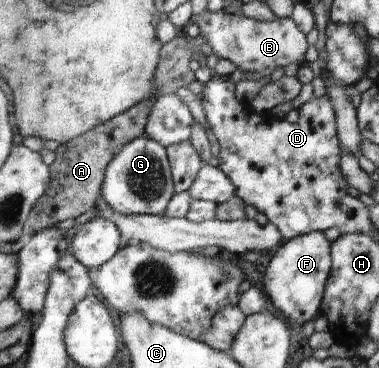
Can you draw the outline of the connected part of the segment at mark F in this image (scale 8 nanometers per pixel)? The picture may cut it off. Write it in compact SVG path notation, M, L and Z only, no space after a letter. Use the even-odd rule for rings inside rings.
M310 232L288 240L280 246L280 250L270 260L266 272L262 274L268 299L290 322L304 325L320 316L323 295L332 270L331 246L324 232Z

